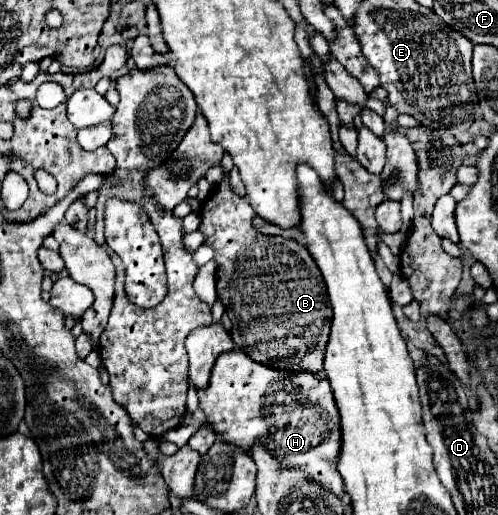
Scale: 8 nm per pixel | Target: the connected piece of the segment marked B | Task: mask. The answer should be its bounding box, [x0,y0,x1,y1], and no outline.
[199,173,331,371]

